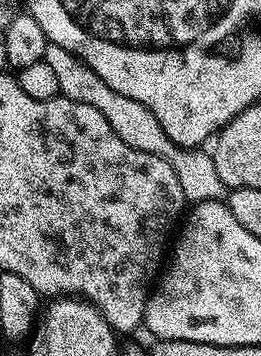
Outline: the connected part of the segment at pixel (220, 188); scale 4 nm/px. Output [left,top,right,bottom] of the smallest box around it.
[44,44,226,202]

